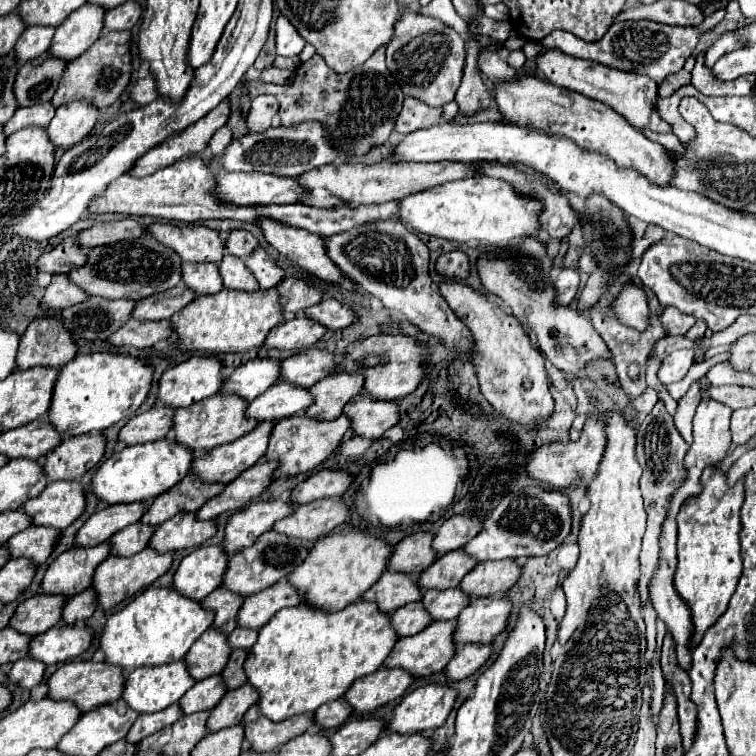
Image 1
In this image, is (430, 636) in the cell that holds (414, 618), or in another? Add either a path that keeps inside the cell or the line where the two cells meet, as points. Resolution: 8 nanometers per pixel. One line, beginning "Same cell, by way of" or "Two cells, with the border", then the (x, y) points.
Two cells, with the border (398, 638), (416, 635), (419, 631), (422, 631), (427, 625), (429, 625), (429, 623), (432, 623), (432, 621)

